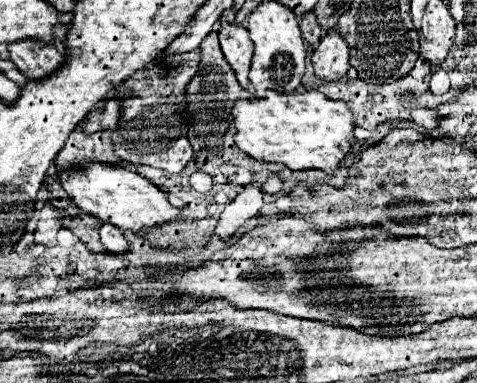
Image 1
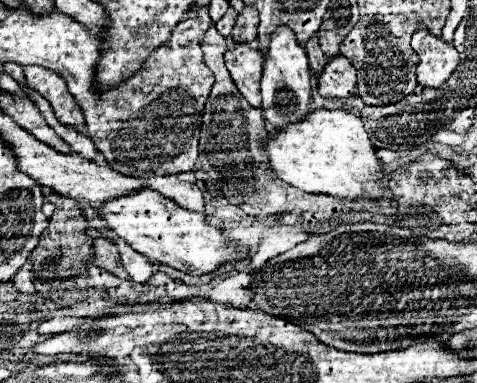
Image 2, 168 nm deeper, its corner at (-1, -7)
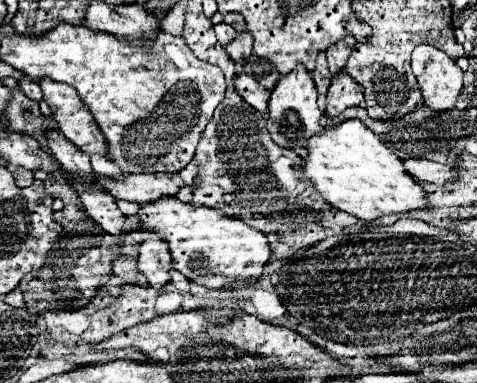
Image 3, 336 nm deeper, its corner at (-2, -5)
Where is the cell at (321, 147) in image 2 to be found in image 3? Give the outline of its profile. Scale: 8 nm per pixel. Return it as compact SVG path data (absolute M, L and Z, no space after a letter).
M357 118L327 126L321 134L313 134L305 150L307 156L301 158L301 176L337 210L349 212L361 220L375 220L383 214L427 206L423 188L407 174L401 158Z

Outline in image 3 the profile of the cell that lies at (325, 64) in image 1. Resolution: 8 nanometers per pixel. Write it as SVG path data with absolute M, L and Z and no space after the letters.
M347 72L333 76L327 92L327 116L339 116L349 106L359 106L363 102L363 88L353 82Z

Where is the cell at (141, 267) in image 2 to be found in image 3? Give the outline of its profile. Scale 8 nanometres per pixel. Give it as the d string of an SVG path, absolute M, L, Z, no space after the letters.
M147 240L139 244L139 256L137 256L137 270L149 280L149 284L159 290L169 282L169 270L171 270L171 256L169 248L163 240Z

